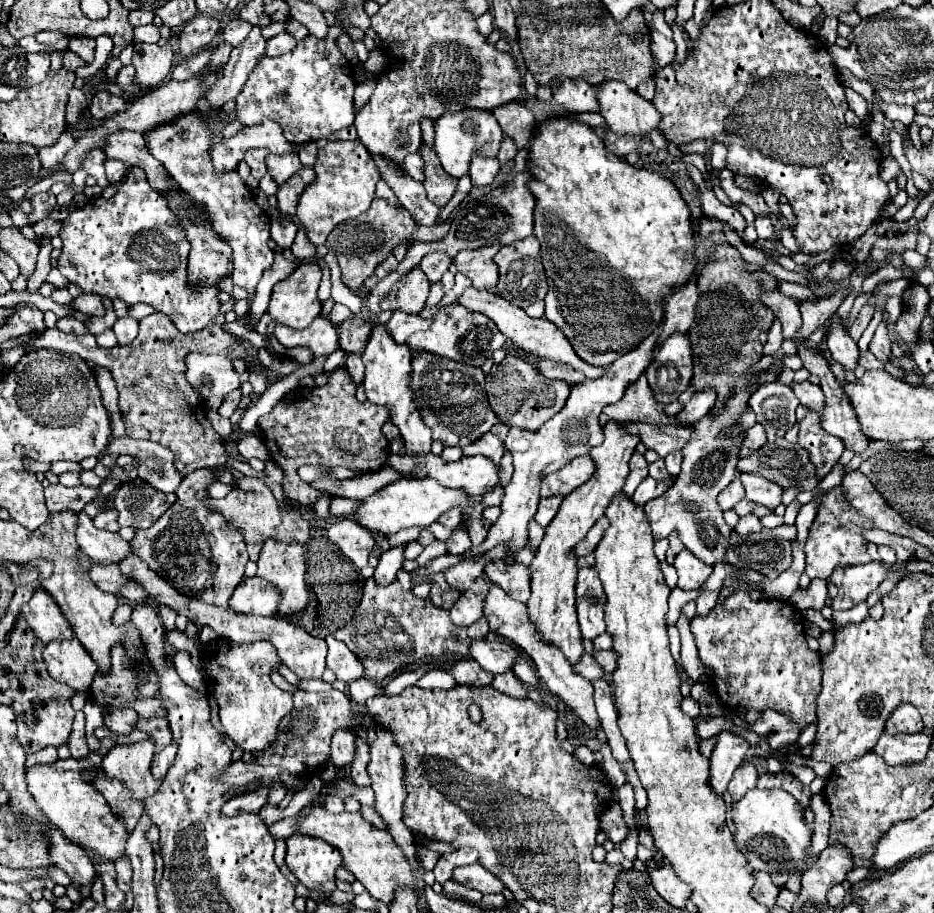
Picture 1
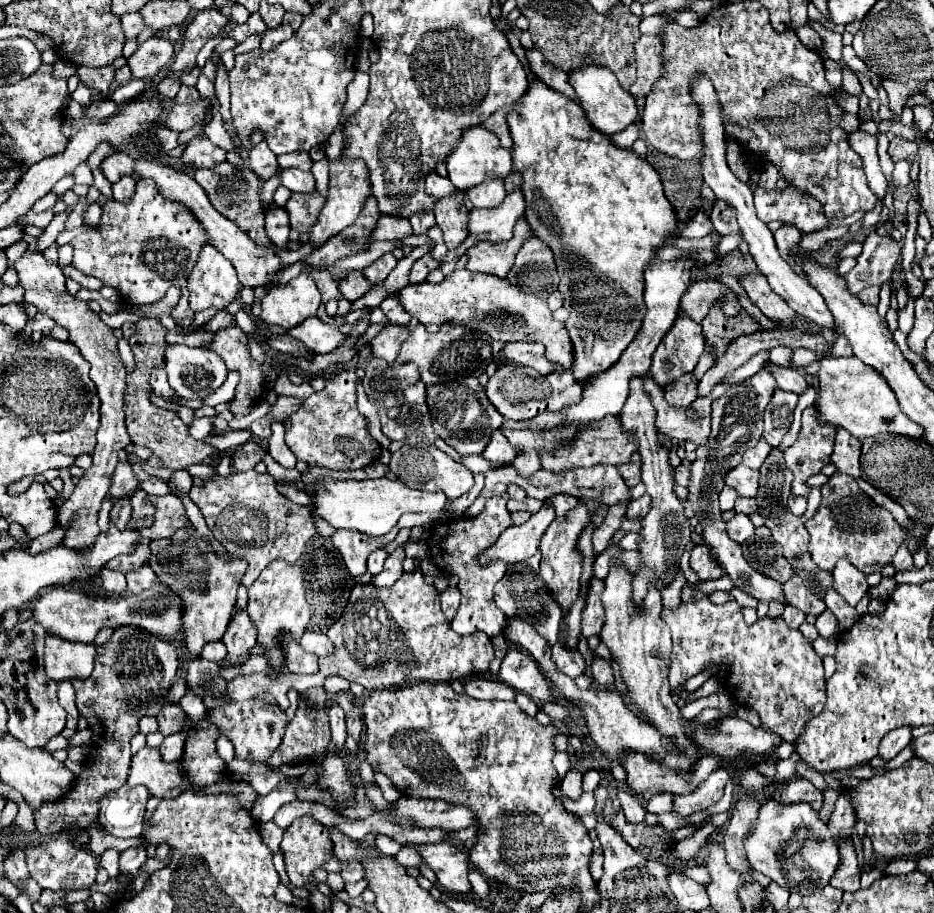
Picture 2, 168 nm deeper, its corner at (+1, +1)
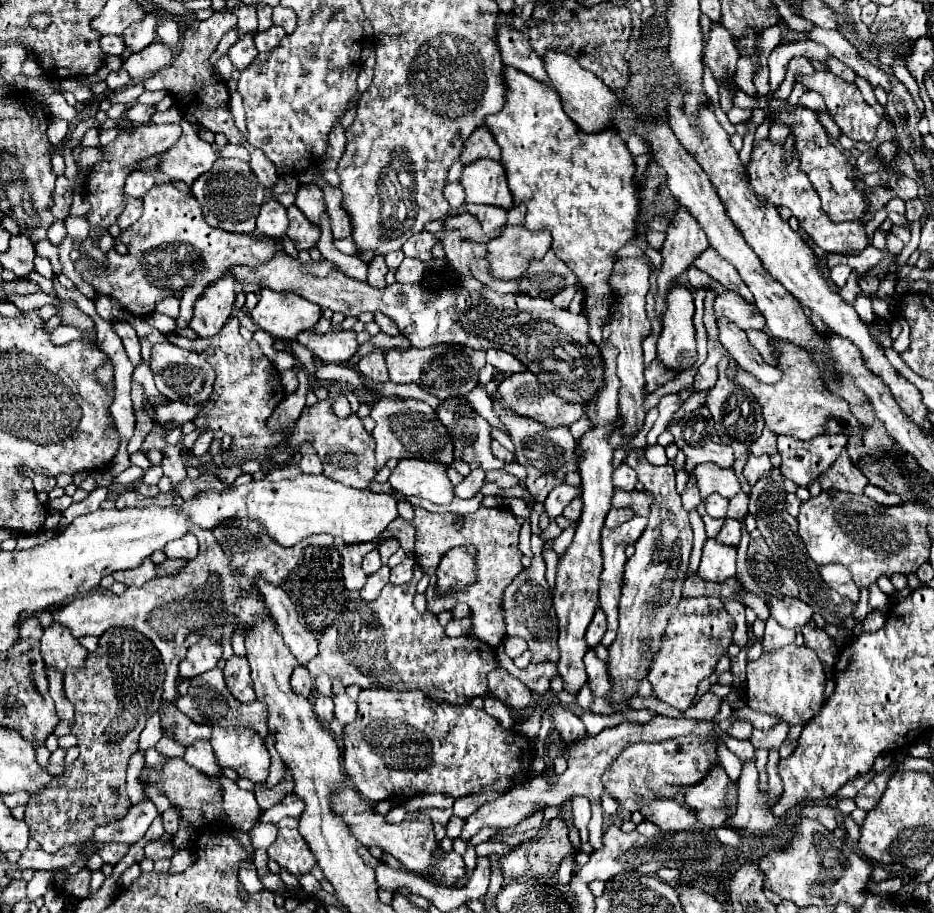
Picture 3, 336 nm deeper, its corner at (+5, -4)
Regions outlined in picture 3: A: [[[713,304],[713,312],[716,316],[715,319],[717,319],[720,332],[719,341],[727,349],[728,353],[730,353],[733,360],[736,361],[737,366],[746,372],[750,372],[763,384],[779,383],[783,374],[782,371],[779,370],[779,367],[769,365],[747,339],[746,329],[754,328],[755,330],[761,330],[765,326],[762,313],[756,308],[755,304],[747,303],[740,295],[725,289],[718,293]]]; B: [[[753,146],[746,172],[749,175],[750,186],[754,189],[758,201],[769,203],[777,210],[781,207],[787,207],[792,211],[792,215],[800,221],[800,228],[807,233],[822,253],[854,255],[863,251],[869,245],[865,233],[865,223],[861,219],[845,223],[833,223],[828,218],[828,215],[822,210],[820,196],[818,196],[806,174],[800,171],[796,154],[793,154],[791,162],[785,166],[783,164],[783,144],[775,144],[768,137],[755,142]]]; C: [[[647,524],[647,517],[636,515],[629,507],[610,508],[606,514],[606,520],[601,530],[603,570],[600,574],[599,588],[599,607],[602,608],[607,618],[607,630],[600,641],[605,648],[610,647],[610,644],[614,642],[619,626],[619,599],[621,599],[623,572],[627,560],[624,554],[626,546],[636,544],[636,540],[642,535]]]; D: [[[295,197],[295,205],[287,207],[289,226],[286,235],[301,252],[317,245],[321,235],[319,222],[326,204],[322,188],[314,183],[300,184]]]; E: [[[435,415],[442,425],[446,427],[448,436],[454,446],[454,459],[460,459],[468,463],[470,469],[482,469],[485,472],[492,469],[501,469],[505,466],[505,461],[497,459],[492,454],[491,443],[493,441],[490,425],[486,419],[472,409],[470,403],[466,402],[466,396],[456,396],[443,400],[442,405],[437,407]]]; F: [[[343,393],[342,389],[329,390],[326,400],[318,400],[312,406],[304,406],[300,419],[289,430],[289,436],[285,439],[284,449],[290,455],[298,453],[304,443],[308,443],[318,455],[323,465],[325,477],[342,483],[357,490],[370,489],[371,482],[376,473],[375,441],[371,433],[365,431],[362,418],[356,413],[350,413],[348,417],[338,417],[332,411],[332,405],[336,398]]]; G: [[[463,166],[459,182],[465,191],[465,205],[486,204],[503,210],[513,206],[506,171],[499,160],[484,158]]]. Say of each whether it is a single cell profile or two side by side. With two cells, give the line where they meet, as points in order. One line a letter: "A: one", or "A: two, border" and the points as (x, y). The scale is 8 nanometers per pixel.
A: two, border (717, 320), (719, 318), (728, 318), (744, 330)
B: one
C: two, border (635, 514), (613, 528), (604, 526)
D: two, border (295, 204), (311, 222), (318, 224)
E: one
F: one
G: one

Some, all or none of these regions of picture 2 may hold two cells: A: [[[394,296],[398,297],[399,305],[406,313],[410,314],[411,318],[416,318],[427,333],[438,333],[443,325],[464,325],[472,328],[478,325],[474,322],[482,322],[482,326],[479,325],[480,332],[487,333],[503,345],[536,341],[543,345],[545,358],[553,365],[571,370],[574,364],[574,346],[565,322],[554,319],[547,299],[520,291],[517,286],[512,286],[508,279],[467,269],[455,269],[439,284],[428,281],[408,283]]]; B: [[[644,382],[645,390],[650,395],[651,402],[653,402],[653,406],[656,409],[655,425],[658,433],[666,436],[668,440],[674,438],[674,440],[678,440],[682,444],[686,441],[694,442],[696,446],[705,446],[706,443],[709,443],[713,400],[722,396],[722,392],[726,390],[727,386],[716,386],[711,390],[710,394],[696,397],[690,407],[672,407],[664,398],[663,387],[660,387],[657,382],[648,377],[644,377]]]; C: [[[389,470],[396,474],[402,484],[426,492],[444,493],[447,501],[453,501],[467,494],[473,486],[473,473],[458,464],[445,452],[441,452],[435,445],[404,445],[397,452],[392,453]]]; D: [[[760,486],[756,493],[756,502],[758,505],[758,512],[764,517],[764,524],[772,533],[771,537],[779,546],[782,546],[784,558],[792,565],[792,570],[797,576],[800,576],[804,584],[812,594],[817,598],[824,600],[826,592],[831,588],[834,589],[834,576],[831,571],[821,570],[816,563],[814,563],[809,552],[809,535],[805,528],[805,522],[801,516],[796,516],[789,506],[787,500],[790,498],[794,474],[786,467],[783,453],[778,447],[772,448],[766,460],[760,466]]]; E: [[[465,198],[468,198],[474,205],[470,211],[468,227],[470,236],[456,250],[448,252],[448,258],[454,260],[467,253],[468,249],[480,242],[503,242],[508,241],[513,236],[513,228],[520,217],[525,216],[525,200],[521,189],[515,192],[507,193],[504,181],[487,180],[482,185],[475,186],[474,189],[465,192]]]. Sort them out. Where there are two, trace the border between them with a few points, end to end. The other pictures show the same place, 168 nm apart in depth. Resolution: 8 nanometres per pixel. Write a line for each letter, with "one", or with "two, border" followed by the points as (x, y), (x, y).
A: one
B: one
C: one
D: one
E: two, border (507, 193), (501, 203), (493, 208), (474, 207)

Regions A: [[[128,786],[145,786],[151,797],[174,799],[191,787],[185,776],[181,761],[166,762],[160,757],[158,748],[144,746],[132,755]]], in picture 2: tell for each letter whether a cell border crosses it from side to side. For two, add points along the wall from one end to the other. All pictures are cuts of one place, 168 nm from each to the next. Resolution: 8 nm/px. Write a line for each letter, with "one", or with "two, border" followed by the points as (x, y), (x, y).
A: one

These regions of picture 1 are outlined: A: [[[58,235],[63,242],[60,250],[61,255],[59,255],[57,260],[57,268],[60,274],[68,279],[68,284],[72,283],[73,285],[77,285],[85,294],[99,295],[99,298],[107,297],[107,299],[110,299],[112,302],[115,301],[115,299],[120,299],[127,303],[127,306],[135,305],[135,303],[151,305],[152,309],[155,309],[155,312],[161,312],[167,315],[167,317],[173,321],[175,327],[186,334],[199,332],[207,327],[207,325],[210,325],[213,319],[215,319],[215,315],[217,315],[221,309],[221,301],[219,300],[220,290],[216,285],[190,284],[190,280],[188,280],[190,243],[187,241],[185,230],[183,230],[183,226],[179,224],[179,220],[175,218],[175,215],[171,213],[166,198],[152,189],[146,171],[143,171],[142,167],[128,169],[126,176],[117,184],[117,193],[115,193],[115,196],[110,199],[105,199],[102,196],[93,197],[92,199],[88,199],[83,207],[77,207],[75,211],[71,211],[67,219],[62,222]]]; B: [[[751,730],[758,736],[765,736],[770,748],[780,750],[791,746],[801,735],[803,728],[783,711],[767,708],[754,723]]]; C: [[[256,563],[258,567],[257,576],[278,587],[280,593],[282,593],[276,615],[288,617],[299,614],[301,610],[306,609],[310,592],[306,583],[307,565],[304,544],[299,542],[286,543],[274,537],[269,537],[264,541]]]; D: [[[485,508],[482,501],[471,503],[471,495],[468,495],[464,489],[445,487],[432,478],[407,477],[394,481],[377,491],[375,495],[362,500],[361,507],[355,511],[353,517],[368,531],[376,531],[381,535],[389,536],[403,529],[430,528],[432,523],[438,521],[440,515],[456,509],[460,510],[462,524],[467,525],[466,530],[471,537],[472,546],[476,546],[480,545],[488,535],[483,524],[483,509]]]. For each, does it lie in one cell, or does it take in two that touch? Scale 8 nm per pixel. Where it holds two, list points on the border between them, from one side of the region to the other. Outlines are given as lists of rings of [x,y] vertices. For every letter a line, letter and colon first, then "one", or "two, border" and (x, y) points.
A: one
B: one
C: one
D: one

